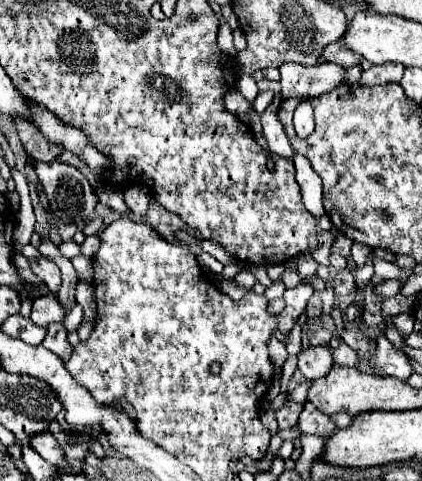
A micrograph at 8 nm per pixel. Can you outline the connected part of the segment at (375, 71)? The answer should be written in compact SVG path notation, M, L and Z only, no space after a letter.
M380 64L380 66L372 66L370 70L362 72L360 84L362 86L376 86L376 84L398 82L398 80L402 80L402 74L404 74L402 64Z

